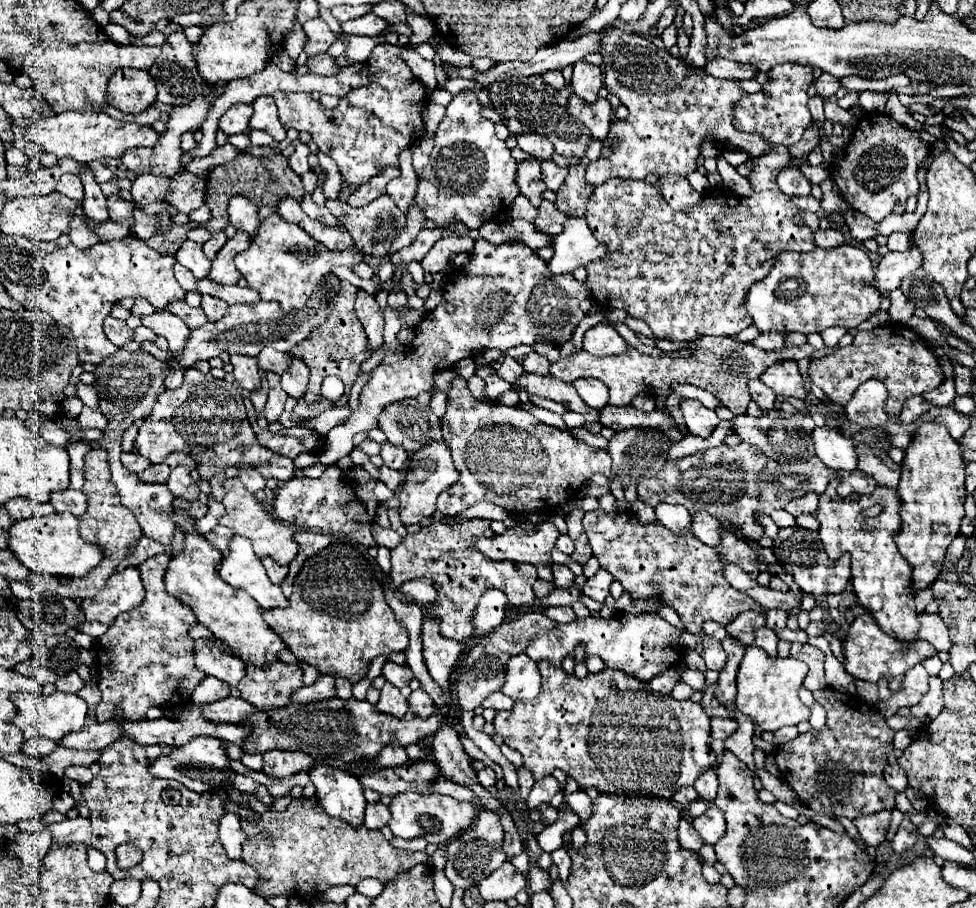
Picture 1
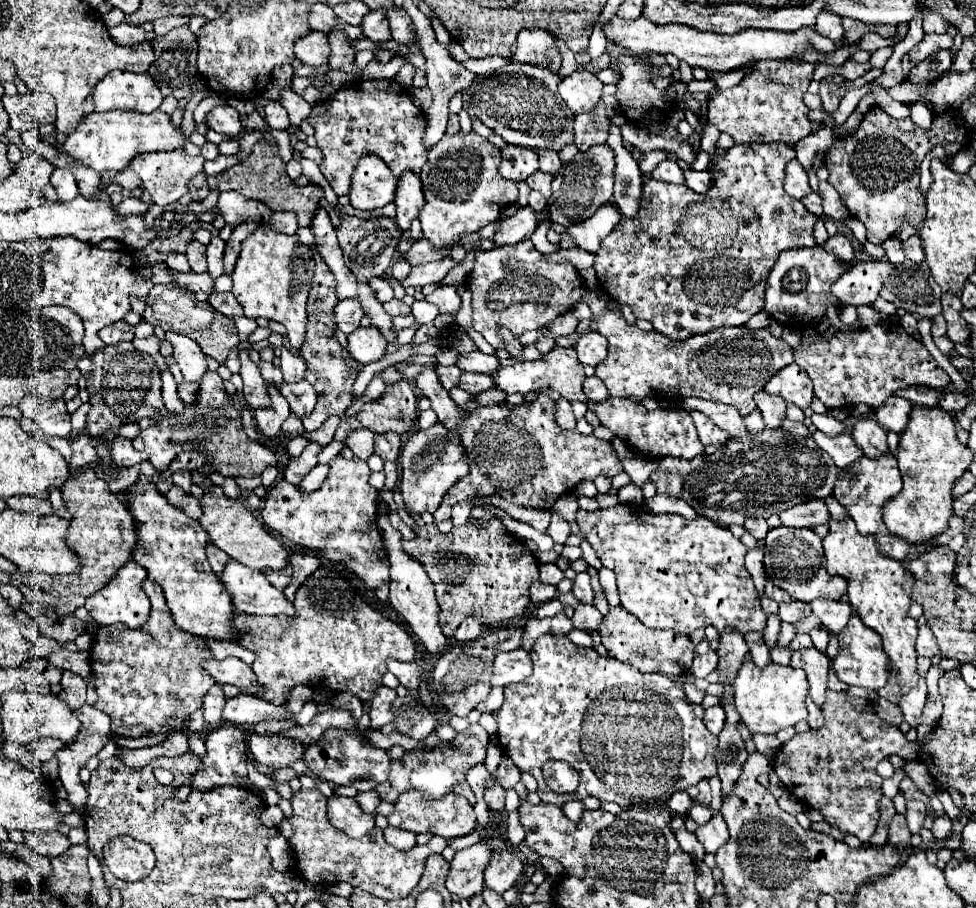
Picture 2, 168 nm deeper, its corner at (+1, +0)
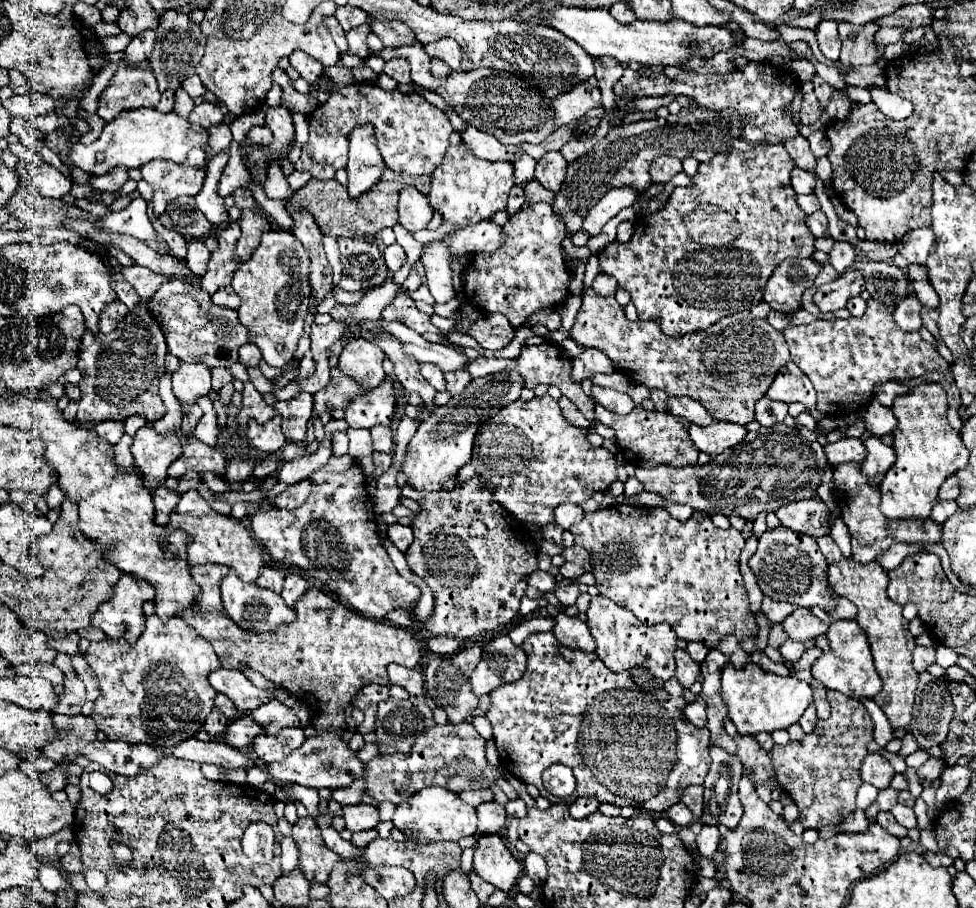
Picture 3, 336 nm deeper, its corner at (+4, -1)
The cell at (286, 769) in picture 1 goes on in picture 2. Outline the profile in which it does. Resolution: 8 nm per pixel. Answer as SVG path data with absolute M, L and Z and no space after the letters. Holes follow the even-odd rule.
M251 735L249 751L253 759L271 769L291 767L295 761L303 759L303 745L293 739L285 739L279 735Z

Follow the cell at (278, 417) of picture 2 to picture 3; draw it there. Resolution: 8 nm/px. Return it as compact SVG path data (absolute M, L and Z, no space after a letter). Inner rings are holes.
M276 414L266 424L258 424L256 420L248 422L246 438L248 438L250 446L256 448L258 452L266 452L266 454L278 452L286 444L286 438L284 438L284 434L280 430L280 416Z

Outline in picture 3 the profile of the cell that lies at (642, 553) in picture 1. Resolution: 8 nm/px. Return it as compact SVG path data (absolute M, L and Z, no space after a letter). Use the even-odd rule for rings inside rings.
M614 504L614 506L608 506L604 510L586 514L582 522L578 522L576 526L570 528L570 532L574 534L574 542L580 544L582 548L586 548L590 558L592 558L592 574L596 578L596 586L598 586L600 596L628 608L644 626L654 626L654 624L666 622L666 624L670 624L674 628L678 638L688 640L688 642L704 642L708 648L714 648L718 638L726 636L726 634L732 634L732 636L736 636L740 640L756 636L756 632L758 632L756 618L748 612L748 596L746 596L742 574L738 570L738 558L740 558L740 552L744 548L744 538L742 538L742 534L738 530L734 530L734 528L720 530L720 528L716 528L712 524L712 520L706 514L700 514L700 512L694 512L686 522L680 522L680 520L672 518L668 514L668 510L664 510L664 508L644 508L644 506L630 506L630 504Z

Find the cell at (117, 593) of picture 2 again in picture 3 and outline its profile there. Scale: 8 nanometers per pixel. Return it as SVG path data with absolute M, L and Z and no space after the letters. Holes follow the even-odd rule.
M122 574L114 584L108 602L100 604L98 612L92 616L94 624L106 632L108 638L126 638L134 642L144 632L144 602L154 600L154 590L150 584Z

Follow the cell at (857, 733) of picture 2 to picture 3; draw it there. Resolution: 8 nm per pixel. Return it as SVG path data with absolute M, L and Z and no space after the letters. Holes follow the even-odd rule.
M828 692L832 716L818 720L816 730L806 734L800 742L774 746L770 756L776 768L778 786L794 800L804 828L822 828L826 824L840 824L856 810L856 792L862 786L858 768L868 754L866 744L872 740L874 722L864 704L840 692Z

